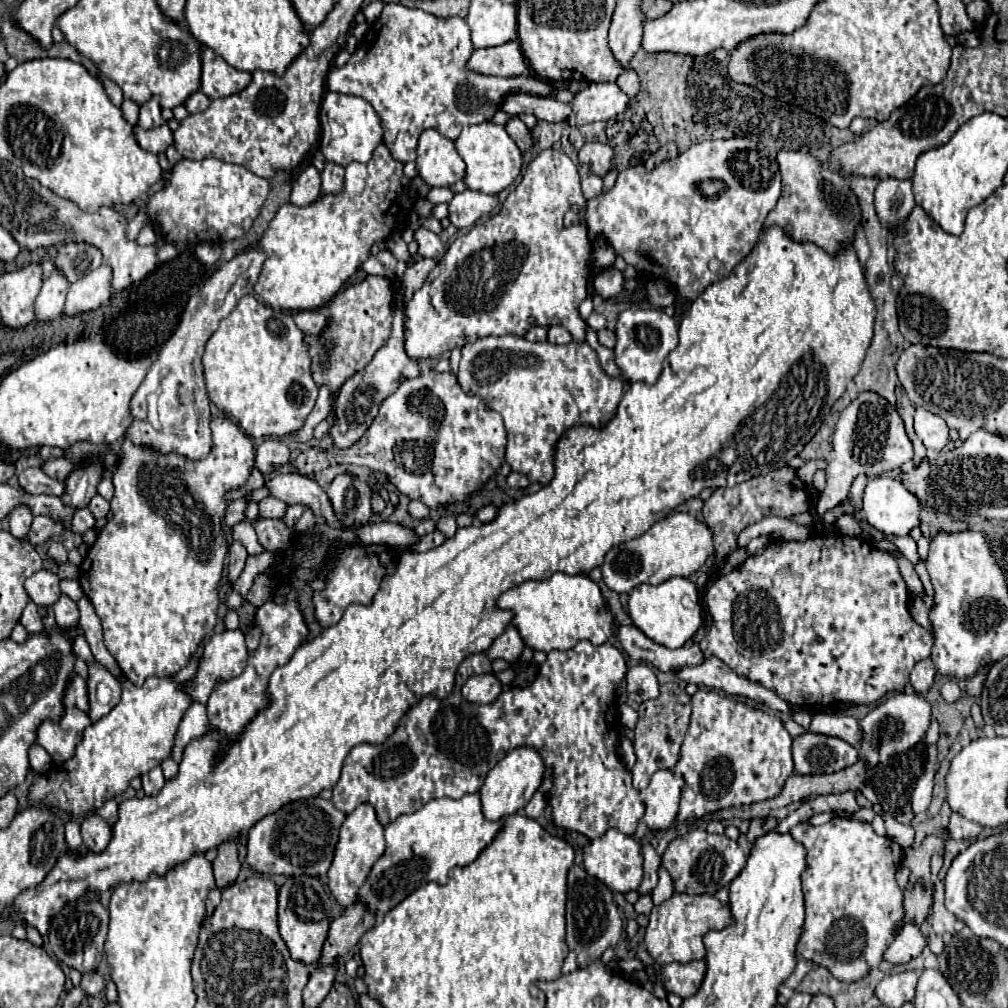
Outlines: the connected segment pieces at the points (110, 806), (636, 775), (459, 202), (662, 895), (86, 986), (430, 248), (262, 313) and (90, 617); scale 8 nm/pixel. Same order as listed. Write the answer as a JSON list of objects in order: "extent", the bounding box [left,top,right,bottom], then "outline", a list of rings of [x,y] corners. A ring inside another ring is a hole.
[{"extent":[96,799,118,827],"outline":[[[110,799],[110,801],[106,801],[104,807],[100,807],[96,813],[102,815],[102,819],[106,819],[106,823],[112,827],[112,825],[114,825],[114,819],[118,819],[118,803],[116,803],[114,799]]]},{"extent":[632,681,690,789],"outline":[[[676,681],[666,683],[660,687],[660,697],[646,701],[638,709],[638,725],[636,725],[636,737],[634,737],[634,751],[636,751],[636,765],[632,767],[632,783],[634,789],[644,789],[652,777],[652,773],[660,769],[672,769],[680,755],[680,745],[686,735],[688,723],[690,723],[690,695],[680,689]]]},{"extent":[448,189,498,229],"outline":[[[466,189],[464,193],[456,193],[448,203],[448,219],[454,227],[464,229],[476,223],[482,215],[490,213],[498,203],[496,195],[484,195],[478,191]]]},{"extent":[652,867,674,905],"outline":[[[660,867],[660,881],[656,885],[656,889],[652,891],[652,899],[654,899],[654,905],[660,905],[662,901],[670,899],[674,893],[674,885],[672,885],[672,879],[670,879],[670,873]]]},{"extent":[80,971,104,997],"outline":[[[94,971],[94,973],[84,973],[82,975],[82,981],[80,981],[80,989],[88,995],[88,997],[94,997],[98,995],[102,989],[104,989],[104,977]]]},{"extent":[414,227,445,259],"outline":[[[420,227],[414,232],[414,239],[418,245],[420,245],[420,247],[418,247],[418,253],[420,253],[422,257],[436,259],[436,257],[444,253],[445,247],[442,247],[440,237],[436,233],[424,229],[424,227]]]},{"extent":[202,295,318,437],"outline":[[[244,295],[234,311],[224,317],[218,329],[210,335],[206,351],[202,355],[204,377],[210,401],[230,419],[234,419],[248,437],[270,437],[270,435],[290,435],[304,425],[304,419],[314,407],[318,397],[318,385],[314,385],[310,375],[310,357],[302,341],[304,333],[296,327],[292,315],[274,311],[262,305],[254,295]]]},{"extent":[78,597,122,677],"outline":[[[82,597],[82,599],[78,601],[78,609],[80,609],[80,621],[78,621],[78,623],[80,623],[82,631],[84,631],[84,637],[86,637],[88,645],[90,645],[90,649],[92,649],[96,661],[98,661],[100,665],[104,665],[114,677],[118,677],[118,675],[122,673],[122,669],[118,667],[116,659],[110,655],[110,651],[108,651],[106,645],[104,645],[102,625],[100,625],[98,615],[94,613],[94,607],[92,607],[90,599],[88,599],[88,597]]]}]

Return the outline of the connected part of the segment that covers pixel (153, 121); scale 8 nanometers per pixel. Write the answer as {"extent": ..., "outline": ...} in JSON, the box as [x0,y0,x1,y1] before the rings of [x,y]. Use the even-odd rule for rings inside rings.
{"extent":[138,97,164,129],"outline":[[[152,97],[150,101],[146,101],[140,107],[140,119],[138,125],[142,129],[152,129],[152,127],[160,127],[164,123],[164,117],[160,115],[160,105],[158,105],[158,97]]]}

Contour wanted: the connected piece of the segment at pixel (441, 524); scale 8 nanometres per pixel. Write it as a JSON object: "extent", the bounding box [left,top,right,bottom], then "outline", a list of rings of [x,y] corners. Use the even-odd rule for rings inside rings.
{"extent":[436,515,458,537],"outline":[[[446,515],[446,517],[440,517],[438,521],[436,521],[436,529],[444,535],[444,537],[452,537],[454,533],[456,533],[456,529],[458,529],[458,525],[456,525],[456,521],[454,521],[454,517],[450,517],[450,515]]]}

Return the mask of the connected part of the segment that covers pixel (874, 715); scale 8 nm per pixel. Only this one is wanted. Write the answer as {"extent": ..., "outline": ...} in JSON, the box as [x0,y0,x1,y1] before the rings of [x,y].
{"extent":[862,693,932,767],"outline":[[[896,693],[890,695],[884,703],[880,703],[874,711],[870,711],[862,721],[862,759],[874,767],[878,763],[888,761],[892,755],[896,753],[904,753],[910,747],[914,747],[928,731],[930,727],[930,719],[932,719],[932,711],[930,711],[930,703],[918,695],[918,693]]]}

